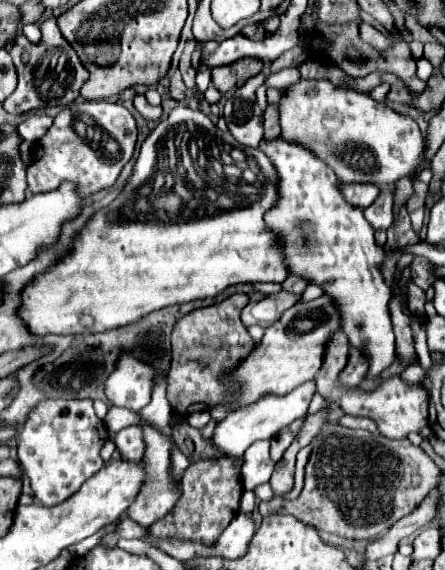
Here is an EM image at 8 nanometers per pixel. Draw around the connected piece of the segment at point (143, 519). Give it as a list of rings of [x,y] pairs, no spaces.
[[[143,425],[143,429],[145,429],[145,443],[147,443],[145,461],[149,461],[149,481],[145,481],[145,485],[141,487],[141,493],[137,495],[137,501],[133,501],[133,505],[127,509],[127,513],[139,525],[149,527],[151,523],[165,517],[165,513],[173,507],[173,501],[177,501],[177,493],[181,493],[181,489],[179,489],[179,485],[173,485],[171,477],[169,477],[169,441],[165,441],[165,437],[161,437],[161,433],[153,433],[153,429],[149,429],[149,425]]]

